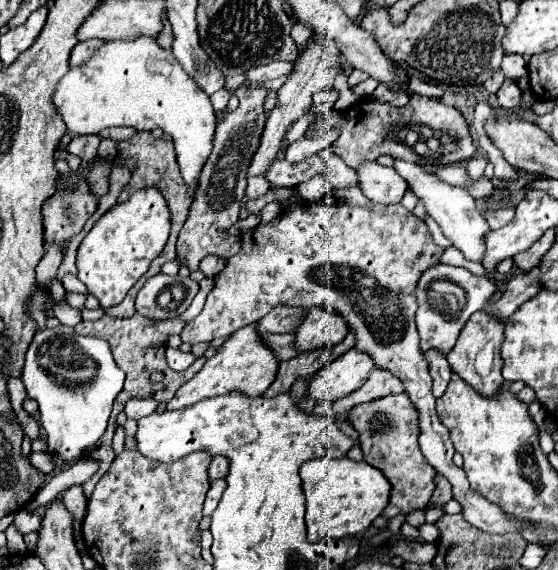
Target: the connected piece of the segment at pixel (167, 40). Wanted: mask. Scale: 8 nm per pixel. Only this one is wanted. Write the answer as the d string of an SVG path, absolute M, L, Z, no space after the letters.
M164 20L164 30L158 34L158 38L156 38L156 40L160 42L160 46L162 46L162 48L166 48L166 50L170 50L170 48L172 48L174 34L172 34L172 28L170 28L170 22L168 22L168 20Z

